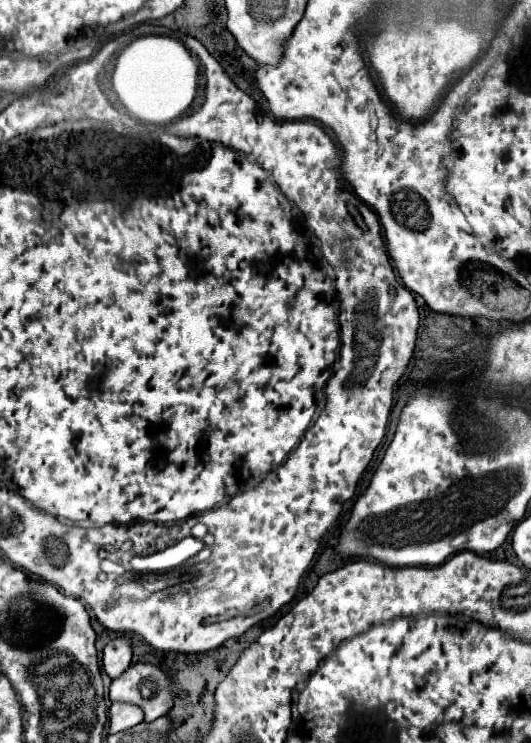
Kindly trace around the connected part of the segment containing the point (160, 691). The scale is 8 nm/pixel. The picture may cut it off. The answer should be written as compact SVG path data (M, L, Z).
M146 662L132 664L124 674L112 680L110 700L138 704L146 714L146 722L168 714L168 710L174 704L166 672Z

